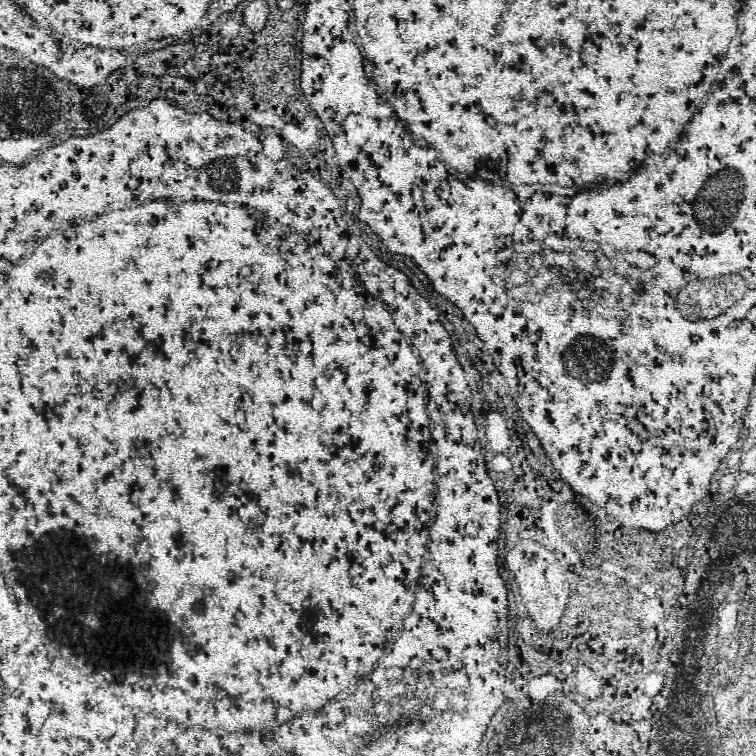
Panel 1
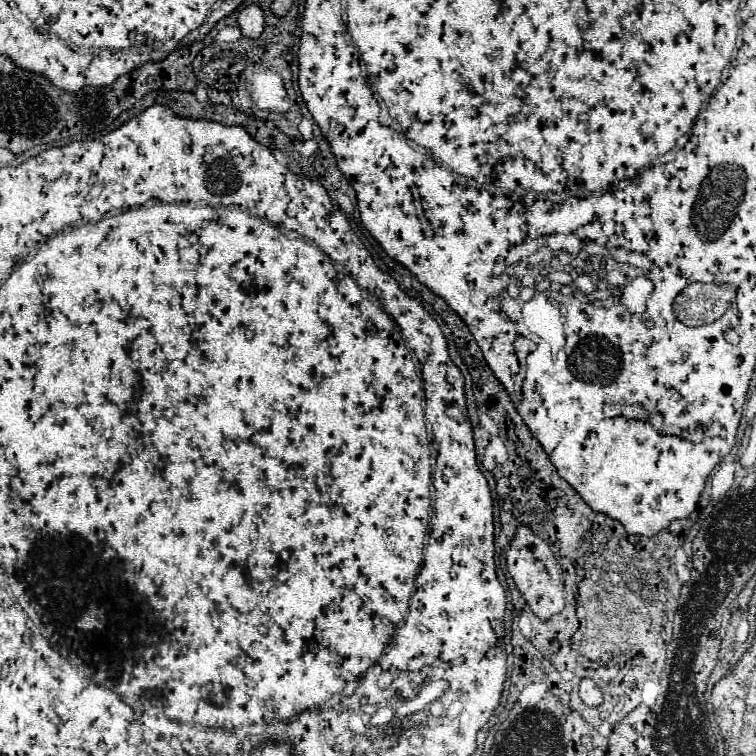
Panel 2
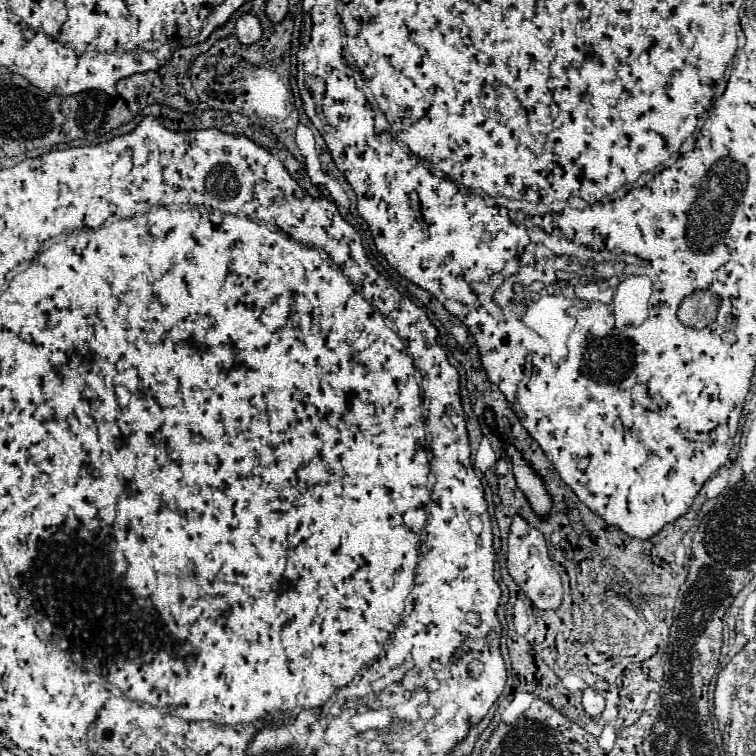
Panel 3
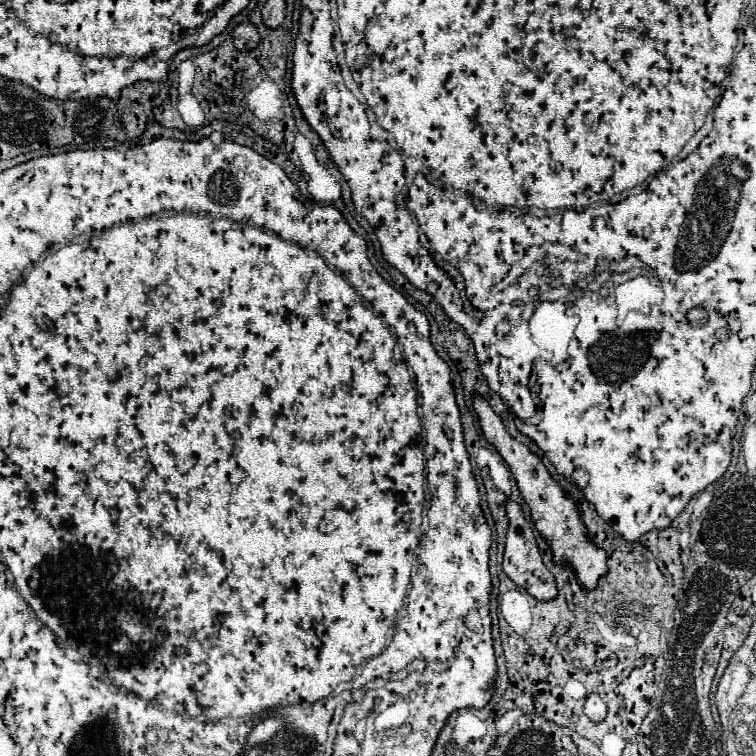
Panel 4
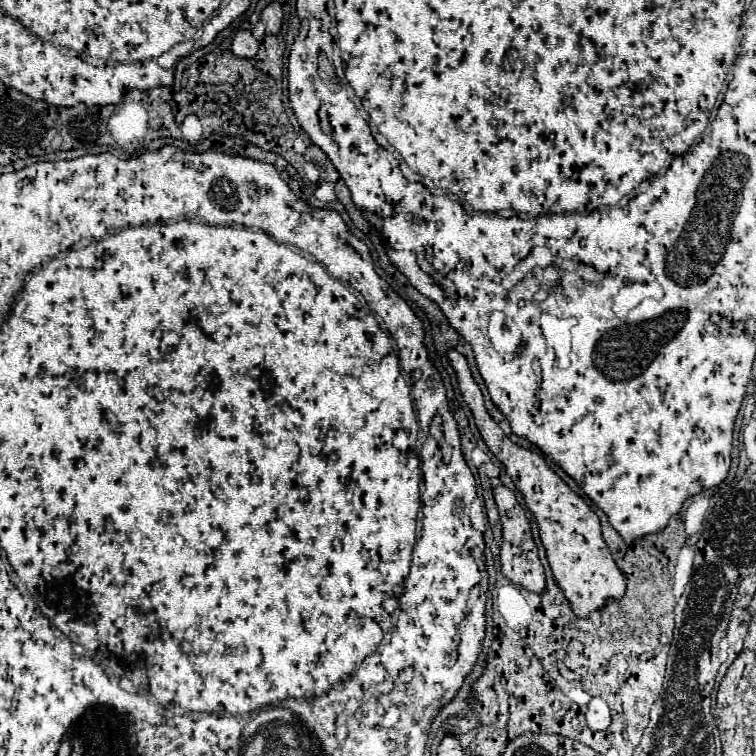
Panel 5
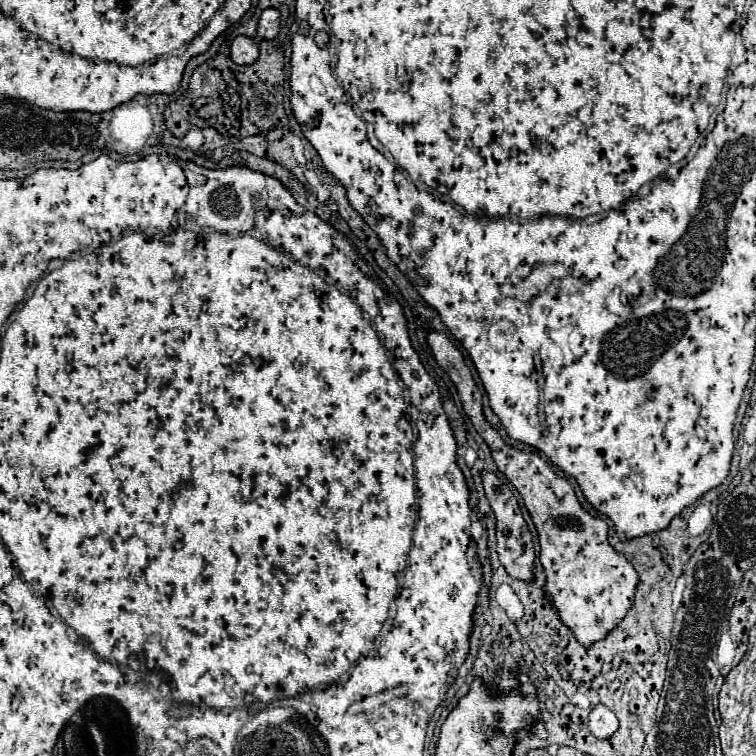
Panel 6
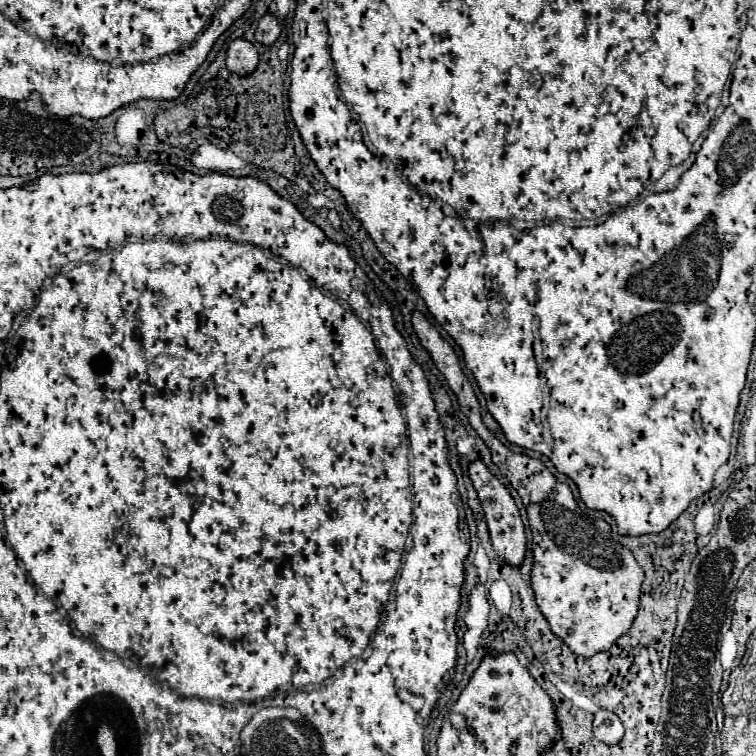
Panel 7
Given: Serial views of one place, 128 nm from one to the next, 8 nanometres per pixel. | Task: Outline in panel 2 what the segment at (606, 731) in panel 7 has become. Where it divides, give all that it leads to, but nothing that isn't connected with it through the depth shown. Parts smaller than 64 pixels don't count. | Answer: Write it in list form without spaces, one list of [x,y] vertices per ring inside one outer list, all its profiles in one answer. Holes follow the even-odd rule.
[[[582,678],[580,680],[580,698],[586,706],[600,706],[602,704],[602,692],[596,686],[596,682],[592,682],[590,678]]]

